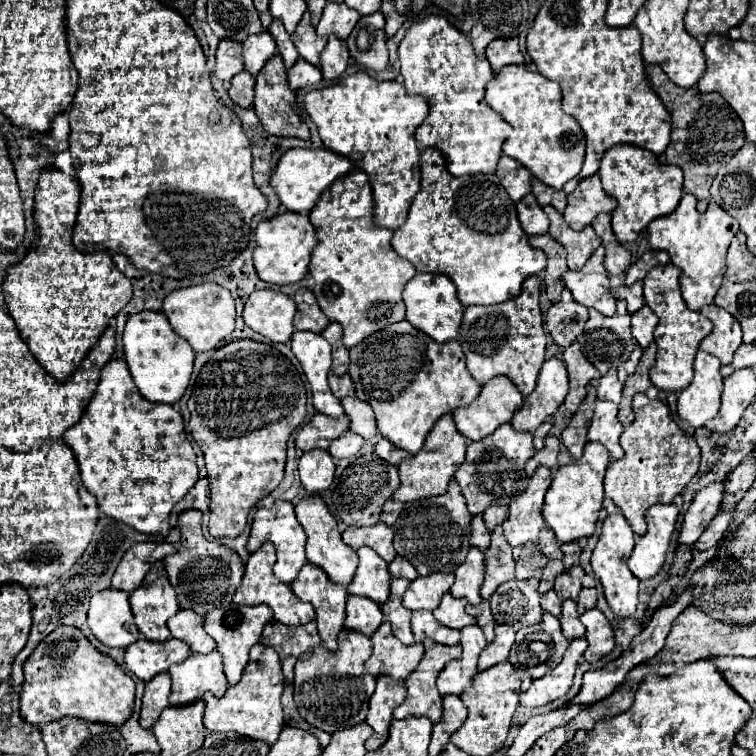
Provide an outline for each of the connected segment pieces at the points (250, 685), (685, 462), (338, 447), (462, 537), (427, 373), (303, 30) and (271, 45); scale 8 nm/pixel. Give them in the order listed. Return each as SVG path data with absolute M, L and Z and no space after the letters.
M255 644L251 648L249 664L243 672L243 678L235 686L229 686L223 698L215 698L213 694L203 696L207 704L203 724L207 732L239 732L241 736L273 746L277 742L279 732L285 726L281 694L283 694L283 672L279 654L271 646Z
M637 394L633 398L633 412L635 420L621 434L625 456L607 468L605 496L619 506L633 532L643 536L647 532L645 510L653 504L669 504L685 490L699 470L701 450L697 442L671 420L669 408L661 400L649 400L645 394Z
M347 430L331 442L329 454L333 458L353 458L353 456L359 456L361 446L363 446L363 438L359 434L353 434L351 430Z
M455 480L449 482L447 492L441 496L431 496L419 502L405 504L401 516L393 524L393 530L393 546L397 554L407 558L415 566L419 576L427 576L431 572L455 572L455 568L463 564L471 548L471 514L467 512L465 500Z
M405 320L389 330L379 330L371 334L361 344L353 346L349 352L351 352L349 376L353 378L357 398L371 404L377 416L379 432L387 440L391 440L397 448L403 448L409 454L417 454L421 450L425 436L443 414L449 414L459 406L469 406L481 392L481 386L465 368L465 354L457 340L451 340L447 344L437 344L435 340L431 340L421 330L415 330Z
M305 12L303 18L301 18L301 22L299 22L299 26L297 26L297 30L291 34L291 40L293 40L299 56L317 66L317 64L319 64L319 54L321 54L321 50L325 48L327 38L317 36L317 32L315 32L315 28L311 26L309 18L311 18L311 14Z
M261 32L255 36L249 36L243 42L243 64L245 70L253 76L263 68L263 64L275 54L275 40L269 32Z

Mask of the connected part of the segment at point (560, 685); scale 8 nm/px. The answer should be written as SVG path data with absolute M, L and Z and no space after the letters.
M585 638L571 640L561 664L557 668L553 668L551 672L547 672L543 678L533 680L531 688L525 694L521 694L521 706L539 708L539 706L545 706L561 696L565 696L573 684L575 668L581 662L581 656L585 650L587 650Z

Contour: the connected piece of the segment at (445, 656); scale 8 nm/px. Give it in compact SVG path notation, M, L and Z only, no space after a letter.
M423 640L425 656L405 680L407 686L407 698L401 706L395 708L395 718L407 718L407 716L427 716L433 724L439 722L439 716L443 714L441 706L441 694L435 688L435 680L443 666L447 666L451 660L461 656L461 646L443 646L433 640Z

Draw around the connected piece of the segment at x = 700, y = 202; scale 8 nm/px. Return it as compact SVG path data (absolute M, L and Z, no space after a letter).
M657 64L647 66L647 74L651 78L653 90L663 100L673 118L671 144L659 156L659 160L663 164L675 164L685 172L683 190L693 194L697 198L697 210L705 212L709 204L709 186L717 176L717 170L721 168L723 160L729 158L729 154L737 152L745 144L743 124L735 110L731 110L729 104L721 98L721 94L699 94L697 88L679 88Z

